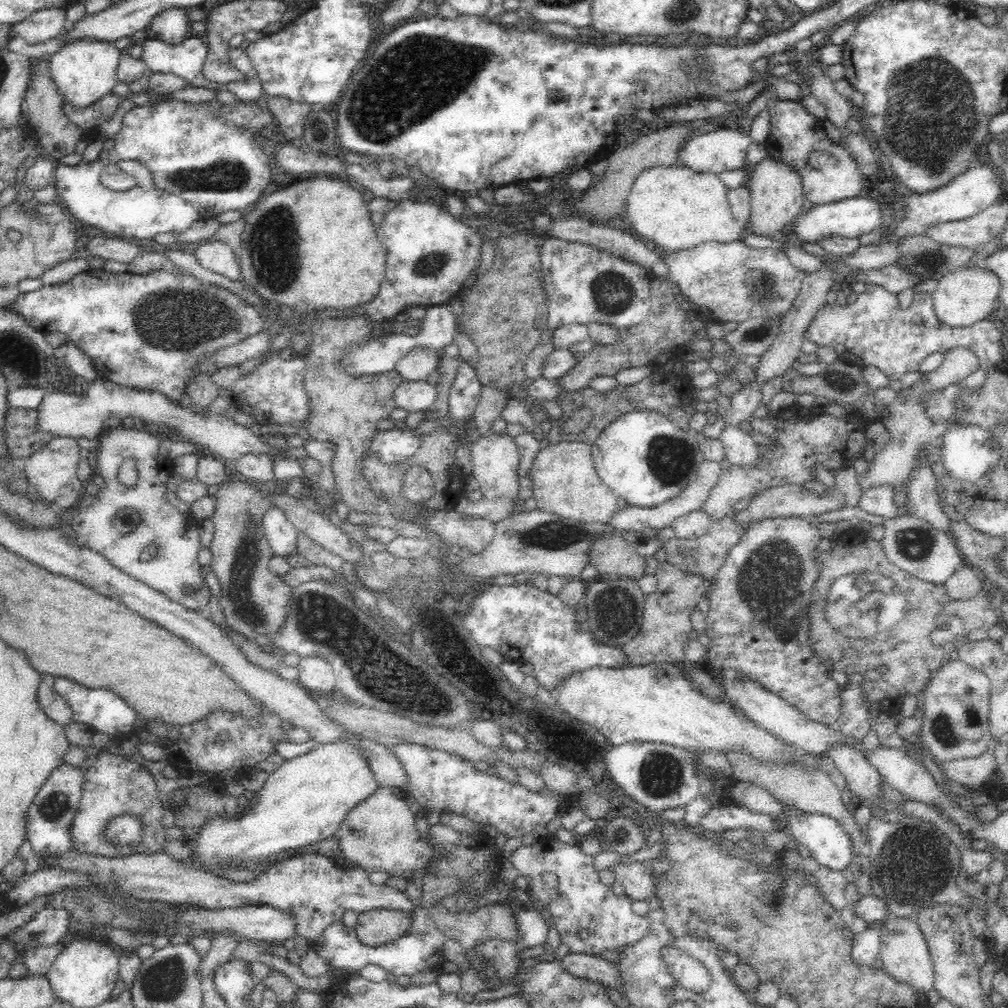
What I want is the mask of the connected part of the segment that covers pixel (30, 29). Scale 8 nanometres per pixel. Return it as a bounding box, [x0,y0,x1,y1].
[12,6,66,44]

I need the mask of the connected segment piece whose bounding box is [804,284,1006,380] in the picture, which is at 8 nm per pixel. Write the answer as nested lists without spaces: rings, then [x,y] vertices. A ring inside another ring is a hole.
[[[868,284],[866,292],[852,304],[828,304],[816,312],[814,320],[804,332],[804,340],[818,344],[820,348],[834,350],[842,362],[852,366],[876,366],[888,380],[900,380],[908,372],[920,372],[922,362],[934,354],[954,348],[966,348],[978,356],[978,368],[988,370],[1006,360],[1004,336],[994,326],[994,318],[980,320],[972,326],[950,328],[942,324],[934,312],[932,294],[914,294],[914,302],[908,310],[902,310],[896,300],[898,294],[886,292],[878,284]]]

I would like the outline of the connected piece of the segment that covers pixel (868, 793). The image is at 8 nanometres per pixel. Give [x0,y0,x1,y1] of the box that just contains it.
[826,742,884,808]

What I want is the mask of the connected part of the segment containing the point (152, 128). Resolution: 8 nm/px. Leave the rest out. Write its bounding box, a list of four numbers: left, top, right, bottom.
[114,100,272,220]

